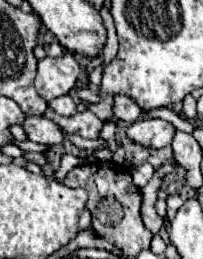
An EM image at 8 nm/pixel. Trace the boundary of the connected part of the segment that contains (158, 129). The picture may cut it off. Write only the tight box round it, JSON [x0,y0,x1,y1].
[127,119,175,147]

